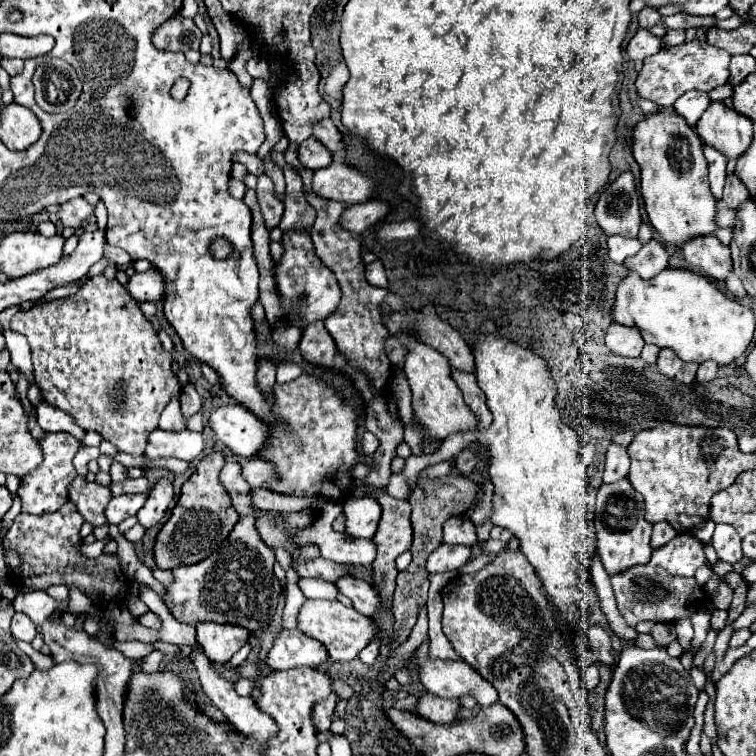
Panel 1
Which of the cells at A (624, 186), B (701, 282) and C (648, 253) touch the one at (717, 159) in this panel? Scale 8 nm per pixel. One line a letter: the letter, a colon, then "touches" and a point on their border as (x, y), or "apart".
A: apart
B: apart
C: apart

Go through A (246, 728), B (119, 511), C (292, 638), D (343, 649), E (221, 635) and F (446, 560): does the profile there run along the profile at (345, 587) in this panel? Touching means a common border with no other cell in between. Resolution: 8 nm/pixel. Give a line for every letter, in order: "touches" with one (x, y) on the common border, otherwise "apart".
A: apart
B: apart
C: apart
D: touches (362, 613)
E: apart
F: apart

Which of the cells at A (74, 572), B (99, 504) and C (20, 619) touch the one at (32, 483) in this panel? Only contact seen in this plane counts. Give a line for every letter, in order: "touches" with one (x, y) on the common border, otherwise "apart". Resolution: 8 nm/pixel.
A: touches (44, 512)
B: touches (67, 492)
C: apart

